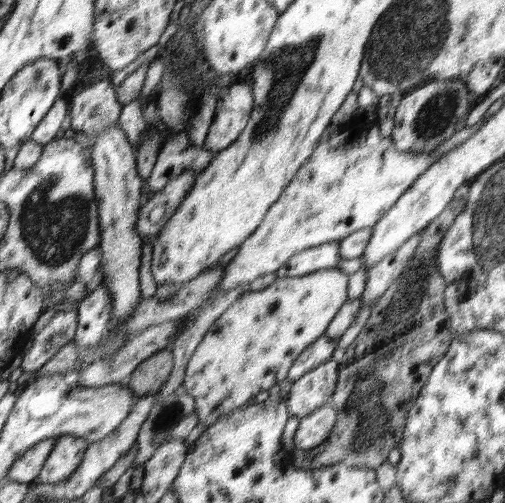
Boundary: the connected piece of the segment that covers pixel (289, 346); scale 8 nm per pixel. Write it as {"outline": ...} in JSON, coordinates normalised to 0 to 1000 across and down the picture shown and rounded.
{"outline":[[[663,531],[608,549],[549,551],[517,579],[479,583],[446,616],[386,694],[364,742],[360,765],[382,789],[394,831],[370,885],[430,835],[483,813],[501,789],[572,757],[572,734],[588,710],[650,658],[665,622],[691,596],[691,549]]]}

